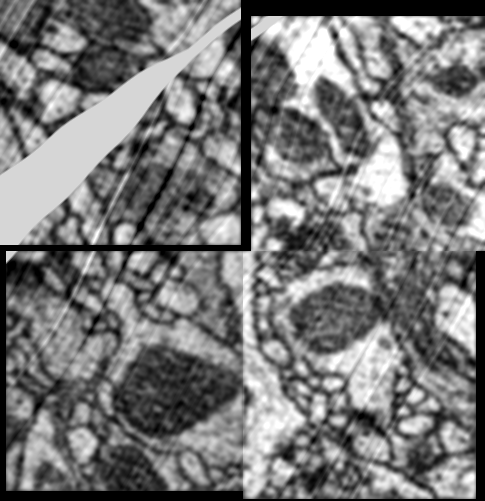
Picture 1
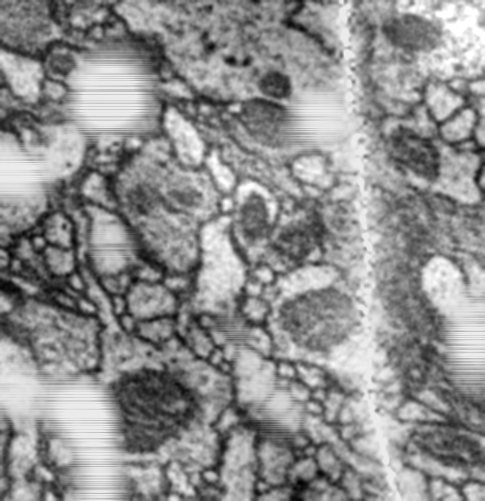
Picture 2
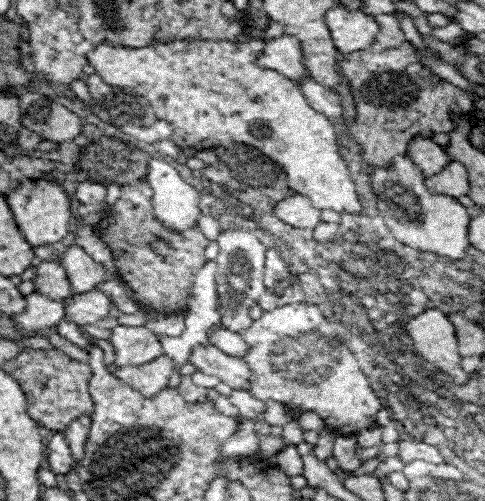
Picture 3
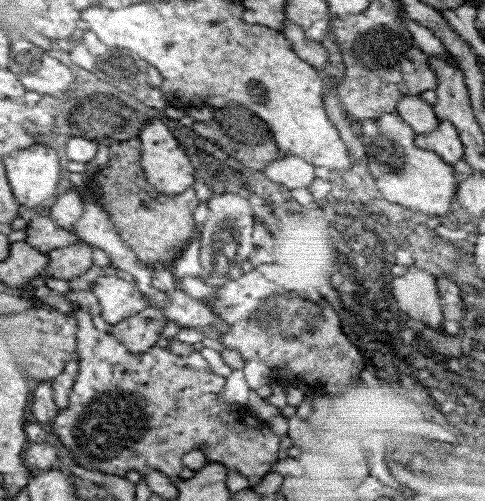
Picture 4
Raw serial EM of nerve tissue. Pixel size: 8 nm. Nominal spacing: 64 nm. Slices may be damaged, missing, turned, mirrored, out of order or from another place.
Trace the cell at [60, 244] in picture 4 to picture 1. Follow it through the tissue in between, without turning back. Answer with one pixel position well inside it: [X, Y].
[70, 233]

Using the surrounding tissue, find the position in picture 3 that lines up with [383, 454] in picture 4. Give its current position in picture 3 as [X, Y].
[398, 494]

